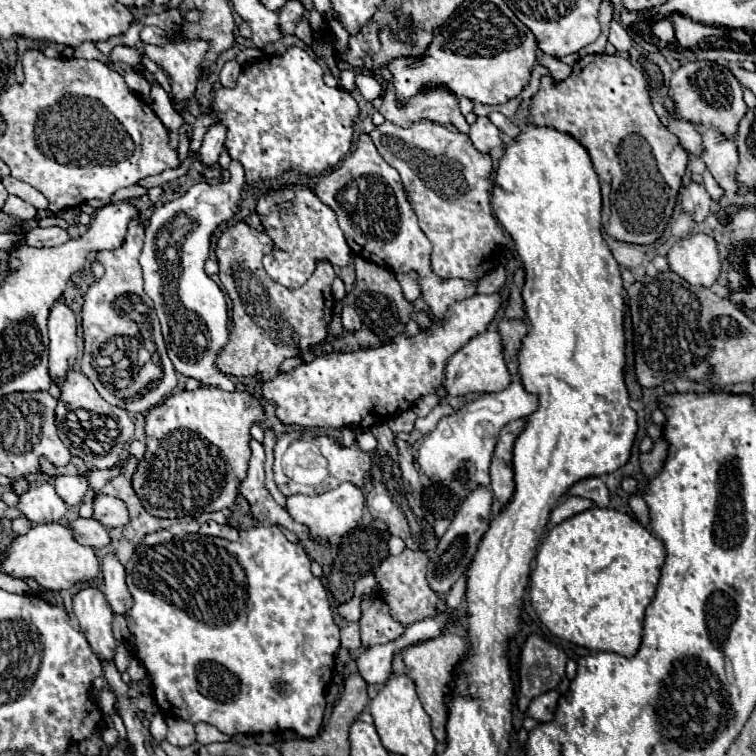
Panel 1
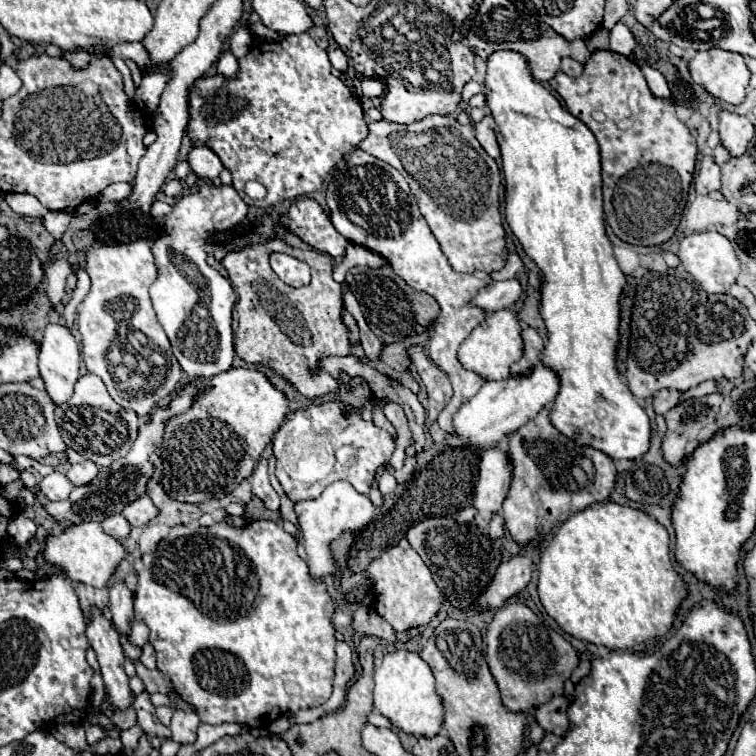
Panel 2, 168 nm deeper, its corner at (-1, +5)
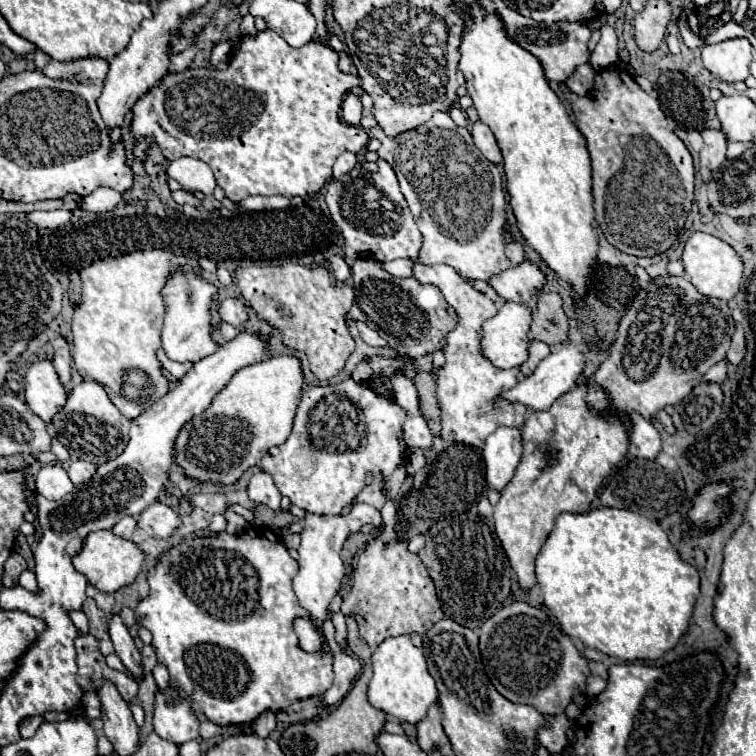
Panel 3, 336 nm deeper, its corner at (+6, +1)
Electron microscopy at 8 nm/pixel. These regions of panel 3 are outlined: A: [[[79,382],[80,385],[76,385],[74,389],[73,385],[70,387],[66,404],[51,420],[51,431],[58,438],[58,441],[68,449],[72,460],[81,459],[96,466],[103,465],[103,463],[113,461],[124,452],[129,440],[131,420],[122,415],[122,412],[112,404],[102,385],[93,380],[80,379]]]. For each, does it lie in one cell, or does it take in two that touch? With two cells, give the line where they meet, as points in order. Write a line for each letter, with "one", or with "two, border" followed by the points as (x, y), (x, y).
A: one

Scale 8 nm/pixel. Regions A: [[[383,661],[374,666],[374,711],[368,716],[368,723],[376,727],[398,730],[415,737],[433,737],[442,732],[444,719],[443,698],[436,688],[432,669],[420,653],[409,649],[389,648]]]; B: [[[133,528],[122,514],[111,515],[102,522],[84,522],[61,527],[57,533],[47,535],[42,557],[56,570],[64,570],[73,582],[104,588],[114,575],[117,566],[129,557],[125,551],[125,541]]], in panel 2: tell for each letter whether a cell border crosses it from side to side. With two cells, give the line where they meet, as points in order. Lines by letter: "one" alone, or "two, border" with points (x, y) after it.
A: two, border (374, 709), (376, 708), (398, 729)
B: two, border (100, 522), (100, 525), (109, 534), (124, 543)

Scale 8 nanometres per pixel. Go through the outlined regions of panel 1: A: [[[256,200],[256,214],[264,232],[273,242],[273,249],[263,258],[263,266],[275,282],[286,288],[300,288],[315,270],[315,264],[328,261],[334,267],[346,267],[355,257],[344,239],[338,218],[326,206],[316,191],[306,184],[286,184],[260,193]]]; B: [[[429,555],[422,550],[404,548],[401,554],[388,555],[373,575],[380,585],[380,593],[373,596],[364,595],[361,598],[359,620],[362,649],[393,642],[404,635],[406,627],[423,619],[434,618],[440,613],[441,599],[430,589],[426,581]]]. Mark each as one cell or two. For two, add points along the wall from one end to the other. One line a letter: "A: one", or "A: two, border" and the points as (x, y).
A: one
B: two, border (379, 593), (379, 596), (389, 607), (390, 613), (405, 627)

